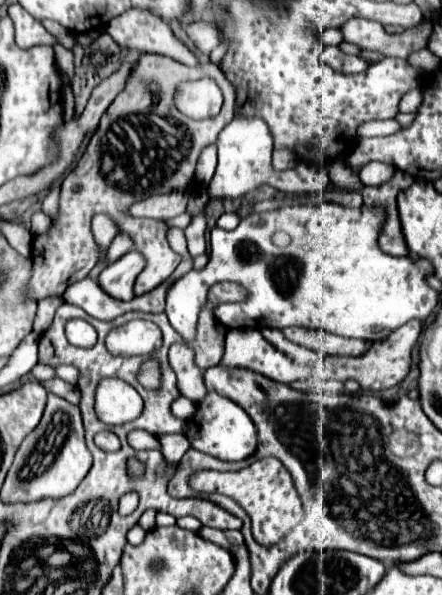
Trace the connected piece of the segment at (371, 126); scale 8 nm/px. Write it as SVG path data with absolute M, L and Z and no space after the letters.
M390 119L390 121L368 121L356 129L356 135L358 137L380 137L380 135L396 133L398 129L400 129L400 125L394 119Z

